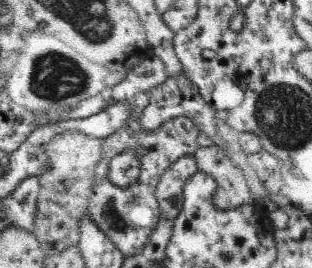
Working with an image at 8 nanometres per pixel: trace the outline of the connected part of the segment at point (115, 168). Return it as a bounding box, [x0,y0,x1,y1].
[108,147,141,189]

